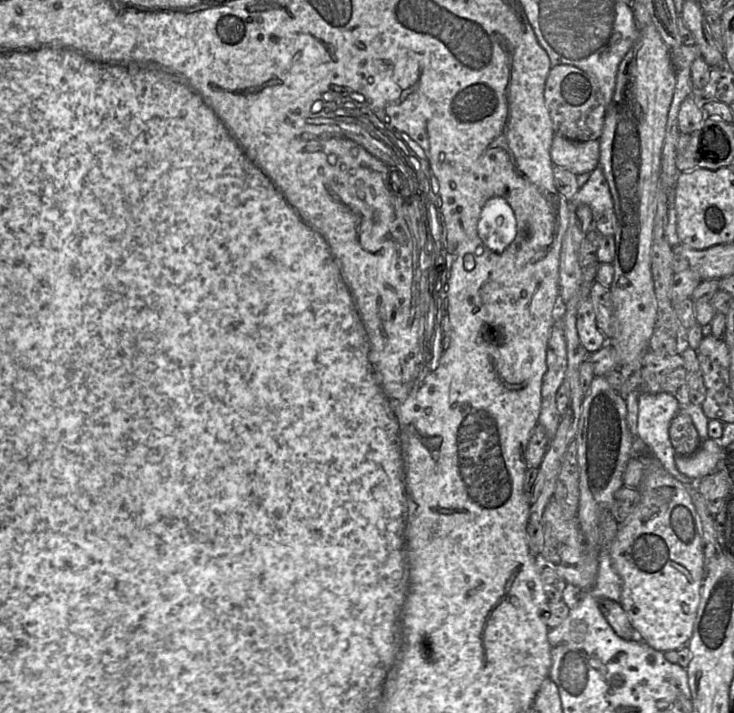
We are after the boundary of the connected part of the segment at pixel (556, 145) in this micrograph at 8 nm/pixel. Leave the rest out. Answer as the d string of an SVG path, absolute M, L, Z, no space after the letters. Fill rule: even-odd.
M556 134L552 140L550 155L553 165L576 175L591 173L599 164L599 140L571 141Z

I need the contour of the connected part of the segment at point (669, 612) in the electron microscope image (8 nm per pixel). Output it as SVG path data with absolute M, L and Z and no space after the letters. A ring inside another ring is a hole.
M645 452L644 454L640 455L640 460L644 466L644 473L638 487L638 490L641 494L641 500L636 509L627 517L627 519L623 523L618 524L618 532L610 547L610 556L612 565L622 580L622 593L620 603L627 613L633 628L636 630L636 635L638 638L655 650L661 652L670 650L677 651L680 648L686 646L692 637L694 623L701 600L702 584L705 578L702 523L693 504L691 495L686 489L685 485L674 478L664 468L660 460L657 459L653 454Z

